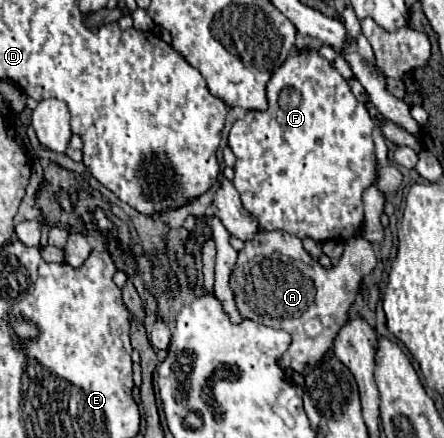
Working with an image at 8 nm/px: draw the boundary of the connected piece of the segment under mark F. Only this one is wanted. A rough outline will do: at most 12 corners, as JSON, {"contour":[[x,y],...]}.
{"contour":[[315,48],[229,132],[267,232],[345,242],[373,122]]}

